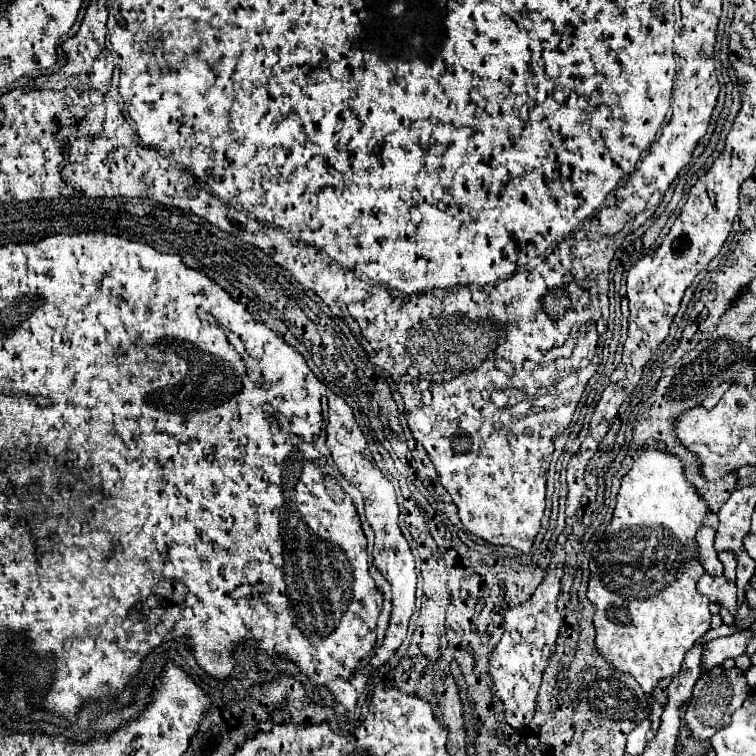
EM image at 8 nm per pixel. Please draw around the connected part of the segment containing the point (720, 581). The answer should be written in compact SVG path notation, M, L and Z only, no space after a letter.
M703 575L699 581L699 591L705 593L713 603L719 605L737 605L737 585L727 581L723 575L721 577L711 577Z

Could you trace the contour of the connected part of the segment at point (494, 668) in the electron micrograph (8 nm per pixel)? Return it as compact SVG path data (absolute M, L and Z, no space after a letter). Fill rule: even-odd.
M549 569L537 591L531 595L531 599L505 613L505 633L495 653L491 655L489 673L495 681L495 691L507 707L505 711L507 723L517 731L529 725L529 721L535 715L541 675L555 653L555 641L561 625L561 615L557 611L557 597L563 574L564 572L553 572Z

